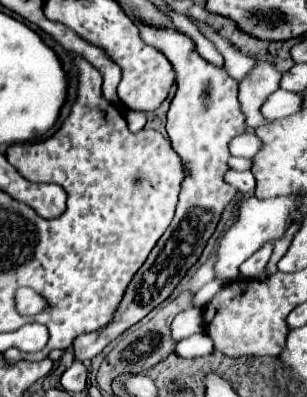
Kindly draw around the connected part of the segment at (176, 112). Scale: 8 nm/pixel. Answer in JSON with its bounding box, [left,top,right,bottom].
[74,20,246,358]

